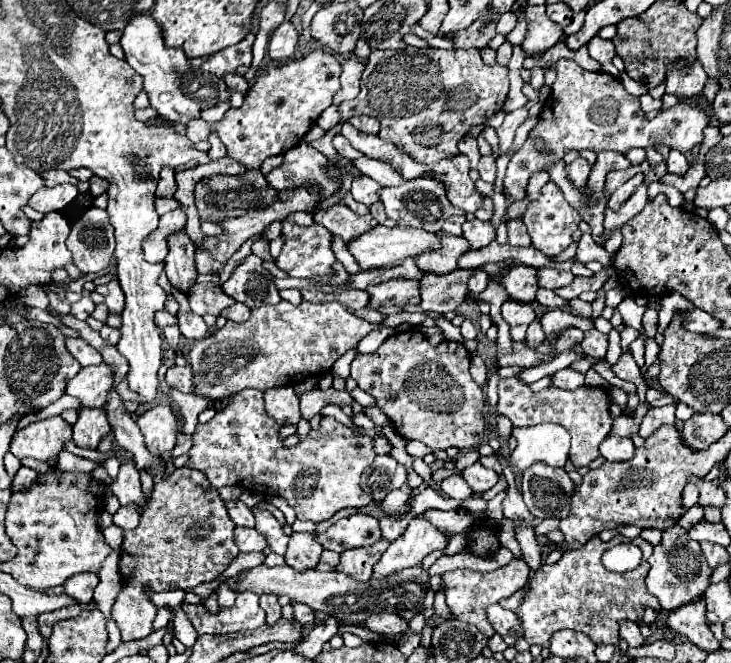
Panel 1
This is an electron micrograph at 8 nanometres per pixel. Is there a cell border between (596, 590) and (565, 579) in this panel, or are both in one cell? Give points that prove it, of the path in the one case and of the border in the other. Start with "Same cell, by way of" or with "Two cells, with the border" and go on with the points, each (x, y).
Same cell, by way of (565, 581)

